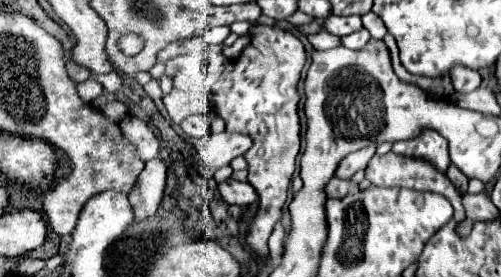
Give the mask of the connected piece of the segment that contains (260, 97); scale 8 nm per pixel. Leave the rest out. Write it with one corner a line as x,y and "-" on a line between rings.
252,24
250,42
240,56
226,66
224,74
212,88
214,108
226,122
226,130
248,134
254,142
248,154
244,154
248,162
248,182
256,188
260,206
266,212
258,212
258,218
254,216
246,242
262,258
268,256
268,238
282,216
280,210
288,198
288,188
296,172
296,158
300,152
298,80
304,64
304,44
292,32
278,26

